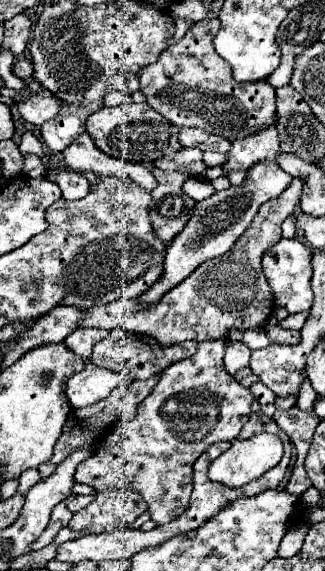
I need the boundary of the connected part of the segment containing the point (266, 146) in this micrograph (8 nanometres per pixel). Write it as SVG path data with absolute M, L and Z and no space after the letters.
M274 116L274 124L268 128L262 128L248 138L238 138L232 142L232 148L228 152L228 160L224 164L224 174L230 170L248 170L258 162L274 160L280 152L280 138L278 138L278 116Z

